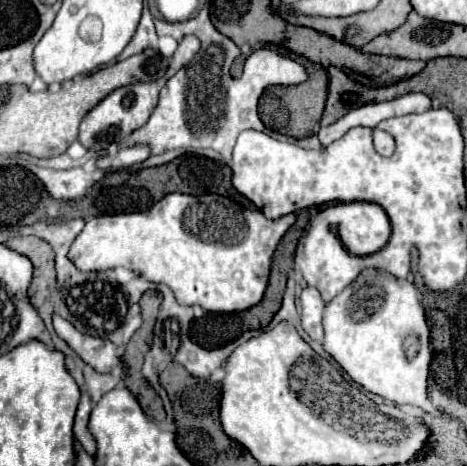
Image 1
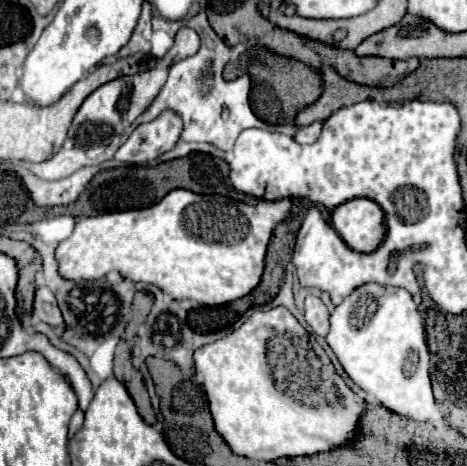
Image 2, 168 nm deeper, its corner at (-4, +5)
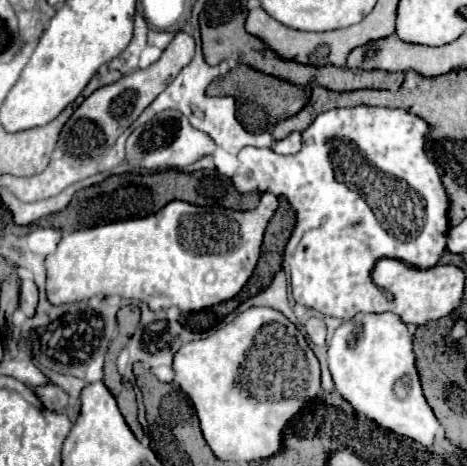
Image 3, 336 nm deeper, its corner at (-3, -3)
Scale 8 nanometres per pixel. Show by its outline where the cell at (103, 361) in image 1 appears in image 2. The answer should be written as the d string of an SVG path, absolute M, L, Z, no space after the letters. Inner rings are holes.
M37 286L35 302L33 302L33 314L39 316L43 322L47 322L53 328L57 324L61 324L61 310L57 308L57 300L55 300L53 292L49 292L49 288Z

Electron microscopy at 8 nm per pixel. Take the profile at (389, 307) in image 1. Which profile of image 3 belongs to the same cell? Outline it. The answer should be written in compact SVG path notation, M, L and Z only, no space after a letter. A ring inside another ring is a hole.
M394 312L356 314L336 328L328 344L328 368L336 390L378 426L430 446L440 424L422 392L412 350L412 334Z

